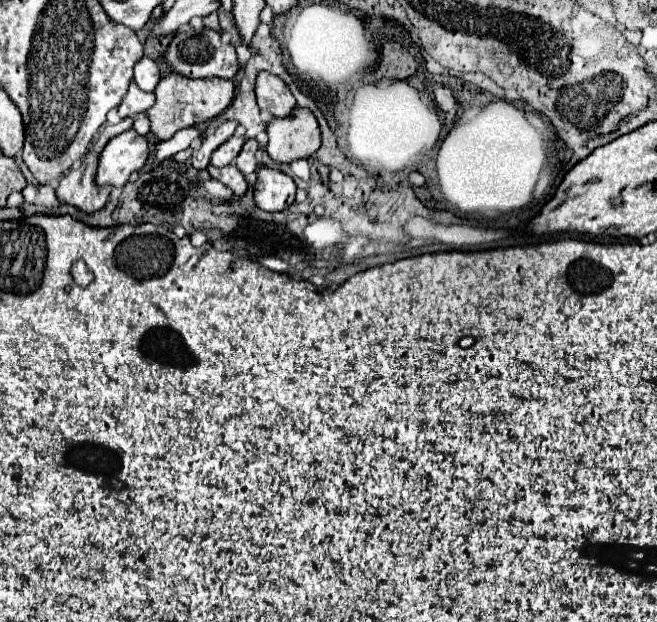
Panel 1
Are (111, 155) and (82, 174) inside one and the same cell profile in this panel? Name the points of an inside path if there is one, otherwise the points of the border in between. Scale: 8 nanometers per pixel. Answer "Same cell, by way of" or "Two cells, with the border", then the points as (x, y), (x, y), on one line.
Two cells, with the border (111, 187), (108, 185), (98, 186), (95, 179), (100, 152), (102, 152), (112, 138), (132, 129)

